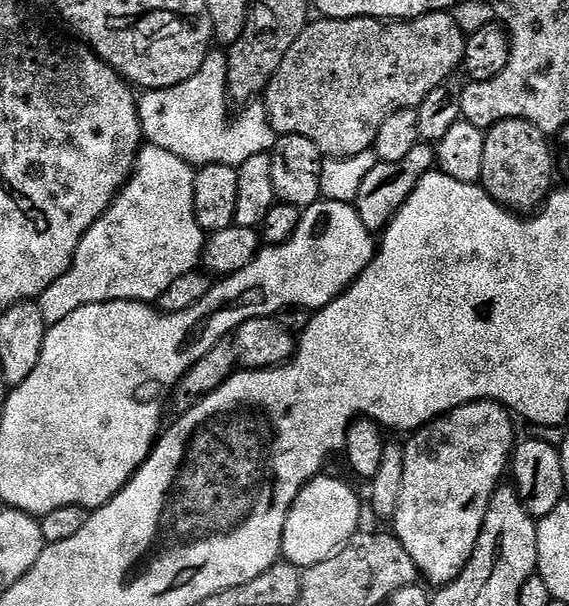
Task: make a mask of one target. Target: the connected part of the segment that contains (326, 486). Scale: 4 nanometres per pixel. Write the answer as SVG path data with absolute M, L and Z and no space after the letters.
M319 475L307 481L305 487L300 491L300 495L296 495L296 503L292 503L292 507L288 511L288 519L284 523L284 535L282 536L282 557L289 561L291 565L297 565L299 570L305 571L310 569L316 563L324 563L324 559L332 559L332 555L337 553L342 546L347 545L351 539L359 532L358 524L362 521L362 509L364 513L364 501L358 498L358 493L346 481L341 481L338 477L326 477L327 475Z

